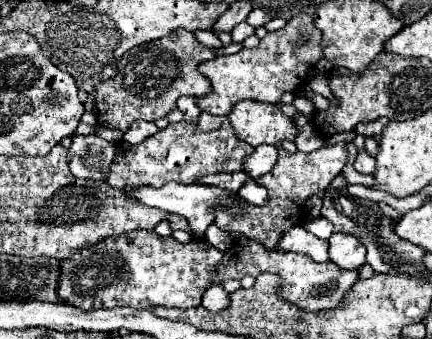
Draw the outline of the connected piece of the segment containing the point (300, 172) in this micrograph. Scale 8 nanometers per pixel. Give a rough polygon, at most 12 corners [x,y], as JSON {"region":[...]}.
{"region":[[347,143],[311,153],[279,149],[257,179],[269,203],[215,211],[223,231],[275,249],[349,159]]}

